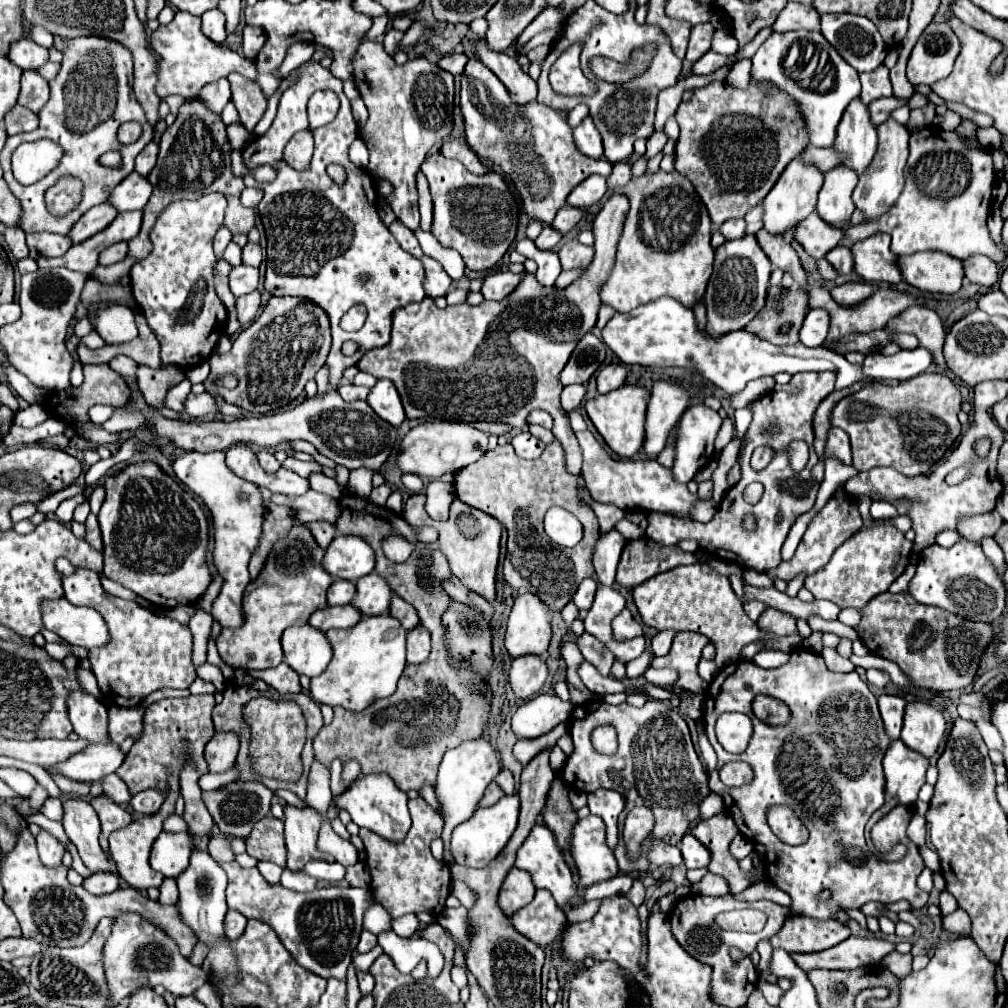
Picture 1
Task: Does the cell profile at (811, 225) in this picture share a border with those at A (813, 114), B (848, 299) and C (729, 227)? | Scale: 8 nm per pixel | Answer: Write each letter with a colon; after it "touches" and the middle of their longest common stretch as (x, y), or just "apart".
A: apart
B: apart
C: apart

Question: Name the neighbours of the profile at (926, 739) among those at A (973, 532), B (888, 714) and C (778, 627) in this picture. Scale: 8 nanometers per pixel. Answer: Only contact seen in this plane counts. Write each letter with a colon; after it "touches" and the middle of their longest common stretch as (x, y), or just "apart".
A: apart
B: touches (902, 720)
C: apart

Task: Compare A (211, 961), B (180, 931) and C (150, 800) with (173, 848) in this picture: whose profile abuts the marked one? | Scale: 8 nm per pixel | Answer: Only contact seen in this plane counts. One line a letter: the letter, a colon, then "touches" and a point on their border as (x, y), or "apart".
A: touches (189, 860)
B: apart
C: apart

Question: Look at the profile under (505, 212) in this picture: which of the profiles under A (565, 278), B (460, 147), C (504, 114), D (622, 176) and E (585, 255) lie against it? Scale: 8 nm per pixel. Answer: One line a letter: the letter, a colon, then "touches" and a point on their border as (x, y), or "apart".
A: apart
B: touches (463, 164)
C: touches (518, 199)
D: apart
E: apart

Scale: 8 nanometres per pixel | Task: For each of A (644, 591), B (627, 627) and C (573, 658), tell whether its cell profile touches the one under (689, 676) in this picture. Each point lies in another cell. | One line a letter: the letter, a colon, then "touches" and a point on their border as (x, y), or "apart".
A: touches (696, 632)
B: apart
C: apart

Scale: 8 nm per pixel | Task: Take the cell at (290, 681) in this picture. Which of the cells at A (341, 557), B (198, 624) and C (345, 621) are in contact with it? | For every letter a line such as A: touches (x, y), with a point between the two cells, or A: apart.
A: apart
B: apart
C: apart

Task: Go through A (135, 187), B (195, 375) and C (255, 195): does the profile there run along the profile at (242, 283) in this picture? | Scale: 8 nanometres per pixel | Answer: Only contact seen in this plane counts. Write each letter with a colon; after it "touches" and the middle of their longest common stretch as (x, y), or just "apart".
A: apart
B: apart
C: apart

